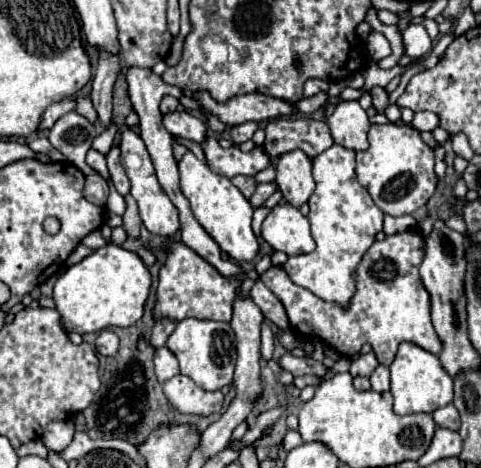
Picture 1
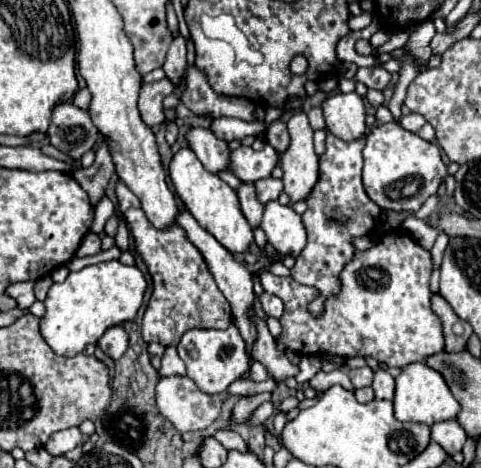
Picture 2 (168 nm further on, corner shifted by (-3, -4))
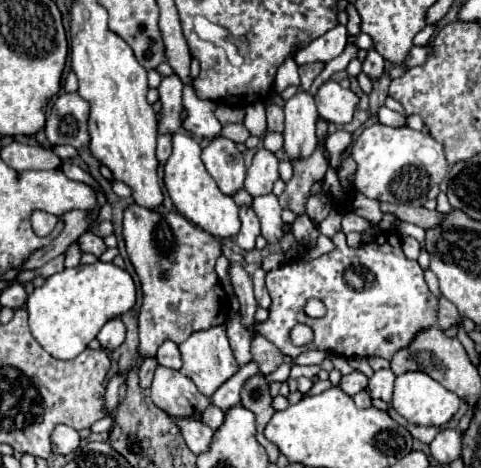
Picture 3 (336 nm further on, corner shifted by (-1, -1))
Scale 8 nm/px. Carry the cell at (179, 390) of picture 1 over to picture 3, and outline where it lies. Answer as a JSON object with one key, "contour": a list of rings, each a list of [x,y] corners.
{"contour":[[[157,366],[155,370],[151,400],[169,416],[181,418],[199,418],[201,412],[211,404],[211,398],[201,394],[187,376],[165,366]]]}

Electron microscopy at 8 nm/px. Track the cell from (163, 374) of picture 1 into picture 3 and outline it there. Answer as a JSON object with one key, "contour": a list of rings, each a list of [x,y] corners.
{"contour":[[[163,342],[157,350],[157,362],[165,368],[173,368],[173,370],[179,370],[181,368],[181,354],[179,354],[179,348],[175,342]]]}

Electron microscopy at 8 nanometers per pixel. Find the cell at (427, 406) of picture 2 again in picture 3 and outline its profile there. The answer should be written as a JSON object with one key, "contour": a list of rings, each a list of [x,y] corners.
{"contour":[[[405,372],[405,374],[397,376],[397,380],[395,380],[395,392],[393,392],[391,406],[395,408],[397,414],[401,414],[411,424],[417,424],[417,426],[443,426],[457,412],[459,404],[461,404],[461,400],[459,400],[457,394],[443,388],[437,380],[433,380],[425,372]]]}

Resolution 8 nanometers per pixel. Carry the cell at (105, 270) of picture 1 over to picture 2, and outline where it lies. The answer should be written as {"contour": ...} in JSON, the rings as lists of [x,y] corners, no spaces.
{"contour":[[[107,261],[107,263],[97,263],[97,265],[89,265],[83,267],[81,271],[69,273],[67,279],[63,283],[53,283],[51,289],[47,291],[47,299],[45,303],[45,315],[39,319],[39,329],[41,329],[41,337],[45,339],[45,343],[63,357],[75,357],[77,353],[81,353],[89,343],[97,343],[99,337],[113,325],[121,325],[123,321],[131,321],[135,319],[141,303],[143,303],[143,295],[145,295],[147,283],[143,279],[143,273],[137,267],[127,267],[119,261]]]}

